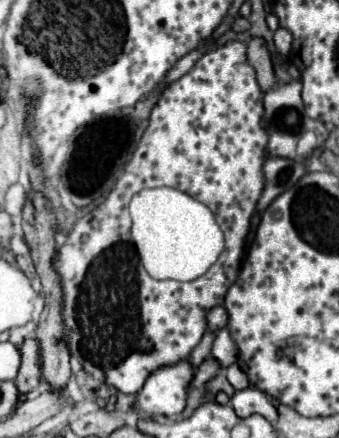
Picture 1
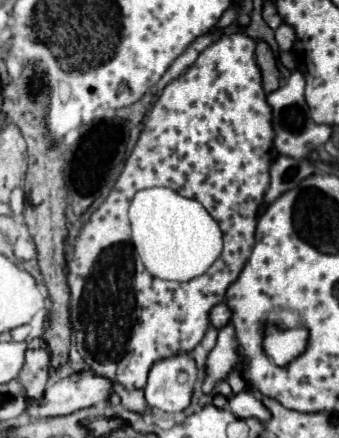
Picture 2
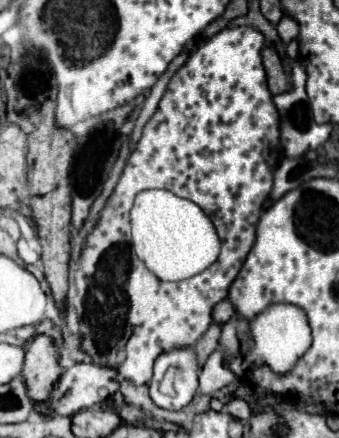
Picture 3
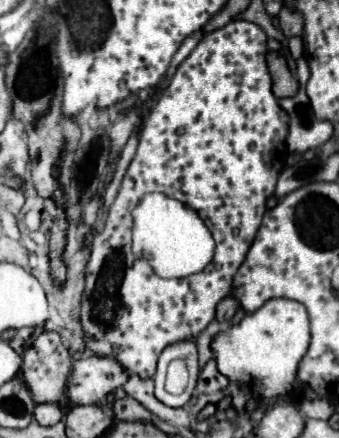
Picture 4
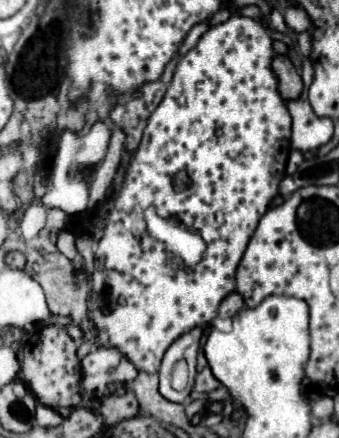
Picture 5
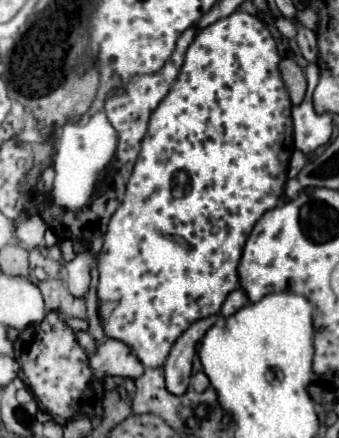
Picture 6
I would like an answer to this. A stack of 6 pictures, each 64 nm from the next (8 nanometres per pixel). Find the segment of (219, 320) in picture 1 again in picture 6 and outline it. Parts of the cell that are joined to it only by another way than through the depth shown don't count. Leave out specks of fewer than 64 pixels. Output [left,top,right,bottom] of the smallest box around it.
[220,290,248,318]

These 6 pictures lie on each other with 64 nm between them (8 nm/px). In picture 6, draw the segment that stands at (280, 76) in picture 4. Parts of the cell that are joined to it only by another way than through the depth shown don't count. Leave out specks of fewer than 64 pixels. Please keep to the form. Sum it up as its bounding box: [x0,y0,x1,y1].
[280,58,306,104]

